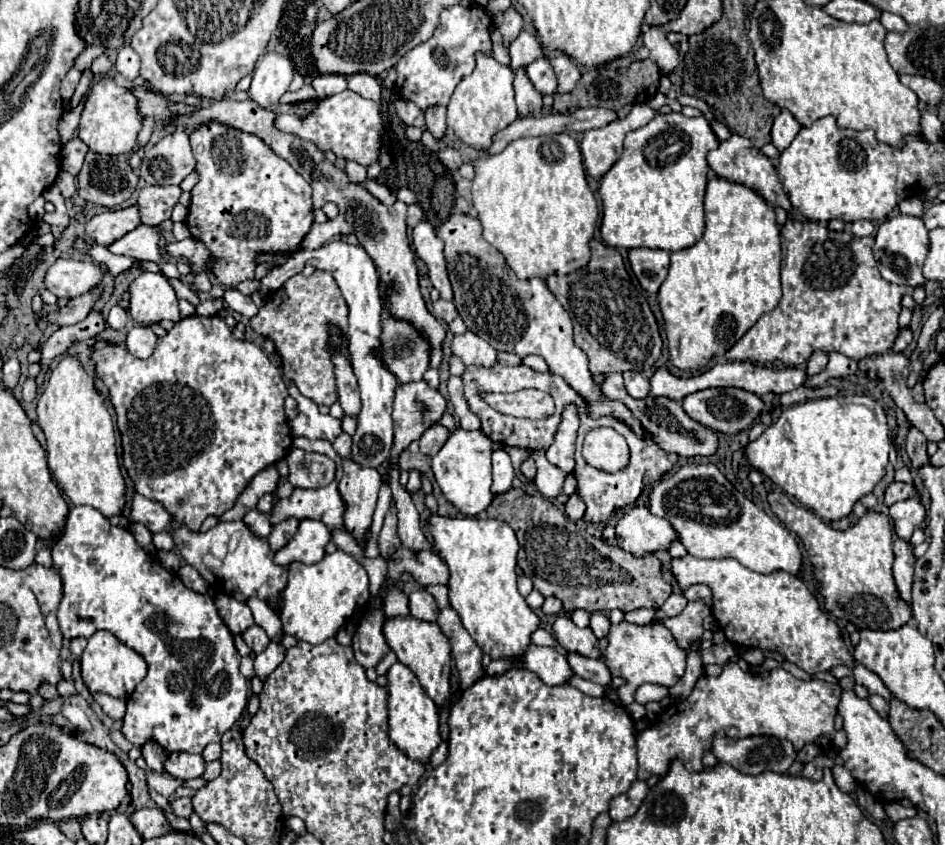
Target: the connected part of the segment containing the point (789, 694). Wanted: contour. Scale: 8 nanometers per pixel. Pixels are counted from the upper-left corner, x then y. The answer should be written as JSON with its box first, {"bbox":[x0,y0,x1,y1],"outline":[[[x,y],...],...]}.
{"bbox":[638,663,842,779],"outline":[[[726,663],[722,675],[718,677],[708,677],[702,675],[700,681],[696,681],[692,699],[672,703],[658,721],[644,729],[638,735],[638,779],[648,779],[650,775],[664,777],[670,769],[670,761],[680,759],[686,769],[700,773],[704,769],[702,757],[706,751],[712,749],[712,737],[732,737],[732,739],[742,739],[750,735],[770,735],[778,739],[788,739],[796,751],[800,751],[806,743],[820,745],[822,751],[832,749],[834,745],[834,715],[838,701],[842,697],[842,689],[834,683],[812,679],[812,681],[800,681],[794,675],[790,675],[784,669],[774,669],[770,671],[768,677],[758,677],[752,673],[744,673],[736,663]]]}

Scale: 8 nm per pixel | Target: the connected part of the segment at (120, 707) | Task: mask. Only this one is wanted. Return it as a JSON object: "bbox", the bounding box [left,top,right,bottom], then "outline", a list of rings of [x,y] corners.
{"bbox":[94,695,126,721],"outline":[[[94,695],[94,701],[104,709],[104,713],[114,719],[114,721],[122,721],[124,713],[126,713],[126,701],[122,699],[114,699],[110,695]]]}

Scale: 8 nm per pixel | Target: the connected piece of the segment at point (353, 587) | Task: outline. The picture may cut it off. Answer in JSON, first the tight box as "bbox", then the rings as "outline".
{"bbox":[280,551,370,645],"outline":[[[336,551],[326,555],[320,563],[314,565],[288,565],[288,585],[284,589],[284,607],[280,613],[284,633],[294,635],[298,641],[306,641],[310,645],[320,645],[328,637],[334,637],[340,627],[360,609],[368,607],[370,589],[366,569],[348,553]]]}

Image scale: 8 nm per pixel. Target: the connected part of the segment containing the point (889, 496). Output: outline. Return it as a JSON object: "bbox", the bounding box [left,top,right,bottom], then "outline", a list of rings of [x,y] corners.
{"bbox":[884,483,920,507],"outline":[[[890,483],[888,489],[886,489],[886,495],[884,495],[884,503],[890,507],[894,505],[896,501],[904,501],[904,499],[910,499],[910,497],[920,497],[918,489],[914,483]]]}

